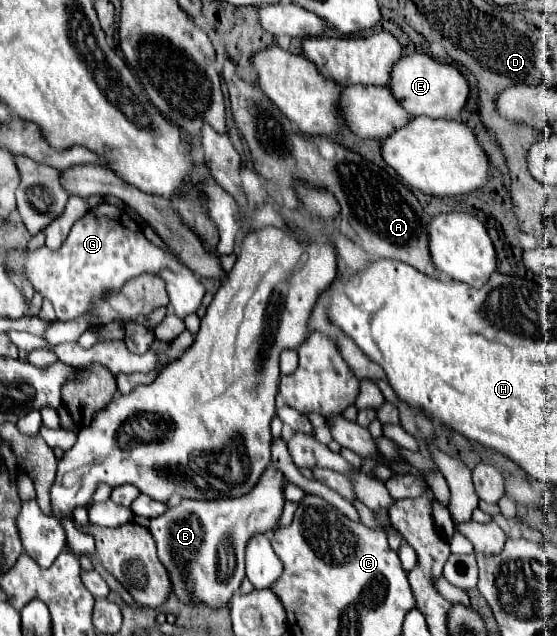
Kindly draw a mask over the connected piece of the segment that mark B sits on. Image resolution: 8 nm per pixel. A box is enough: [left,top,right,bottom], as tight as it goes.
[149,463,285,607]

